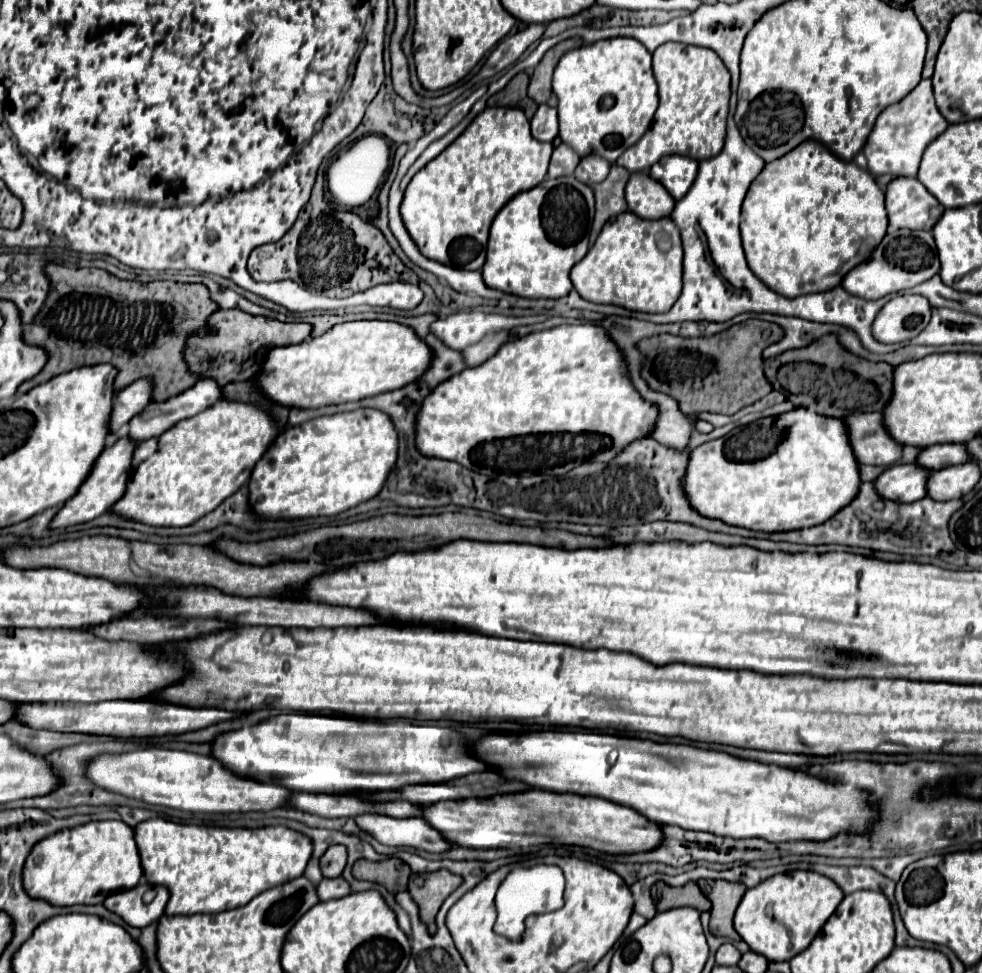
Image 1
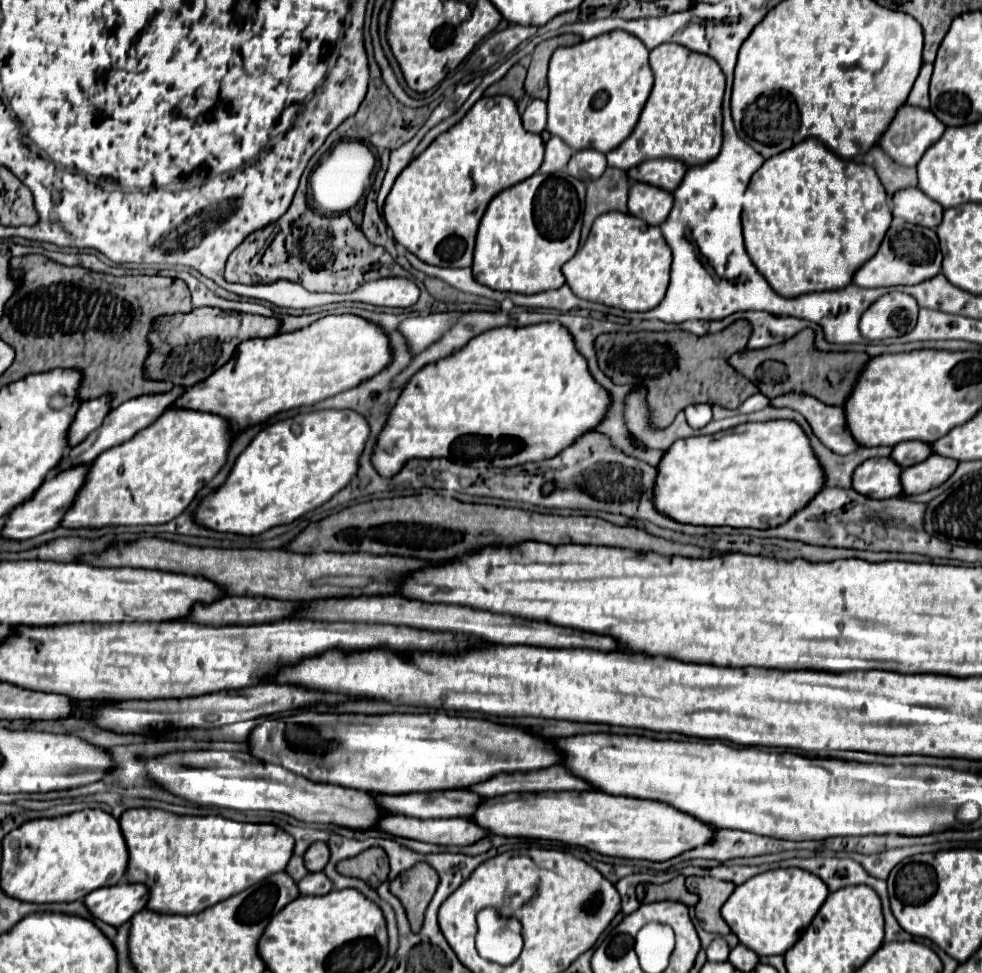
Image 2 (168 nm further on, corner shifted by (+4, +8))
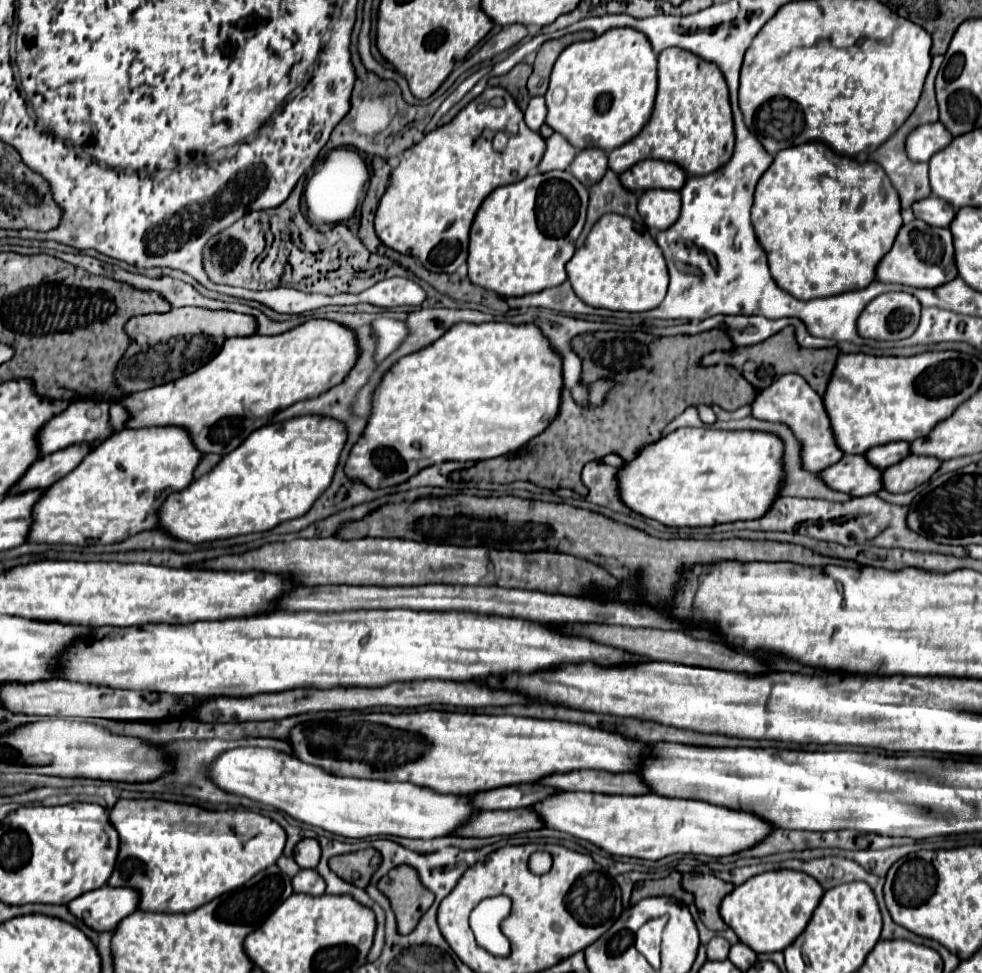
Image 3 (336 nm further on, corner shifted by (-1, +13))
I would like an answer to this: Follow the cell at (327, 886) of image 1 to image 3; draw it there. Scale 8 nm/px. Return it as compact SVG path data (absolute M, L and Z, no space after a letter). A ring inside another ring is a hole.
M301 869L293 879L293 893L305 893L305 895L323 895L325 893L325 881L319 877L315 869Z

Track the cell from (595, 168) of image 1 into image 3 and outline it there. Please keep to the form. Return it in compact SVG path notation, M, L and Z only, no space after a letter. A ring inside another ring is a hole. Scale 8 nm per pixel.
M591 147L591 149L583 149L577 153L577 157L573 159L569 171L573 175L577 175L577 179L585 185L591 187L593 183L601 181L605 171L607 171L607 153Z

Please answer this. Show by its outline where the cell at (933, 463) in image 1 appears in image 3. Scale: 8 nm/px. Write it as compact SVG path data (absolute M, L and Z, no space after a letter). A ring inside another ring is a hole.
M895 441L895 443L887 443L887 445L879 445L879 447L873 447L865 453L865 459L873 465L873 467L879 467L881 471L885 467L891 467L895 463L899 463L903 457L909 455L909 443L903 443L903 441Z

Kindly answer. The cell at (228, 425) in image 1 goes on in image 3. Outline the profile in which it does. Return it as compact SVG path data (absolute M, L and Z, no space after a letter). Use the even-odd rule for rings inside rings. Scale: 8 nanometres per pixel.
M177 427L123 429L113 433L105 443L87 453L87 457L63 479L43 491L33 505L33 523L27 535L29 543L71 543L71 545L113 545L127 537L157 527L157 509L173 491L185 489L193 481L193 471L201 461L189 433Z

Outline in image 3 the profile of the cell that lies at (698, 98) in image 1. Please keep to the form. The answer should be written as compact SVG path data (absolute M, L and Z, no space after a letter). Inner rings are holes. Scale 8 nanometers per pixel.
M677 47L659 55L659 91L655 111L641 133L609 153L609 169L621 175L643 159L671 161L689 177L721 169L733 155L735 135L729 91L719 67Z

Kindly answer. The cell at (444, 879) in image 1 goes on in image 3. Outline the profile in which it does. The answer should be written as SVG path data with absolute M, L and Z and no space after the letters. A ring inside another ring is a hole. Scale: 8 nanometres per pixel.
M411 867L391 869L377 881L377 889L391 903L399 935L409 935L435 899L429 889L421 887L417 873Z

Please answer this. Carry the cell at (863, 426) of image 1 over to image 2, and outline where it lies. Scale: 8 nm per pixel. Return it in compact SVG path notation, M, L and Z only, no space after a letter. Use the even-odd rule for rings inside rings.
M780 396L780 400L772 400L772 406L788 406L798 410L808 420L814 436L836 454L850 454L862 448L848 428L842 406L824 404L812 396Z

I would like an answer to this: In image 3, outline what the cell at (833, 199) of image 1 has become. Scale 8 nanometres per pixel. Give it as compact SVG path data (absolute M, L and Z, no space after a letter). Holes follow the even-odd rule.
M805 143L777 153L773 165L757 183L753 203L753 225L767 253L773 279L789 295L809 301L863 289L875 279L877 265L893 247L901 229L901 201L885 171L873 163L857 163L831 151L825 143Z

